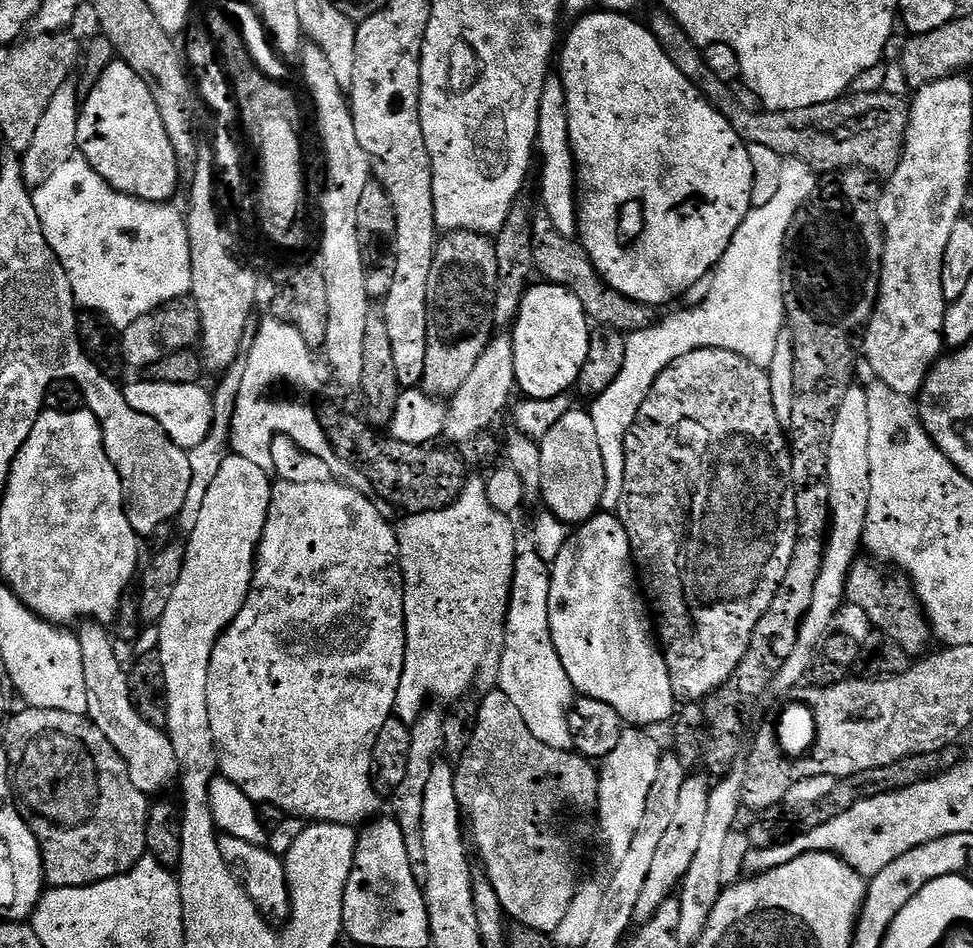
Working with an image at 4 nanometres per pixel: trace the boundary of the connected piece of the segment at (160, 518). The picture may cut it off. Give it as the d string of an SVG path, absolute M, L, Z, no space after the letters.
M97 386L91 393L90 408L108 411L108 416L100 420L104 449L124 487L124 509L130 518L130 526L134 526L137 536L147 538L183 510L192 488L192 460L188 457L191 455L178 447L154 418L130 407L124 395L112 397L110 393Z

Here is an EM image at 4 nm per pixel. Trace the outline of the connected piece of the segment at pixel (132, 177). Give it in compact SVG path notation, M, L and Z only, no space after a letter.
M116 58L89 88L78 118L79 155L114 190L155 204L171 201L180 184L182 165L176 161L150 86L127 62Z

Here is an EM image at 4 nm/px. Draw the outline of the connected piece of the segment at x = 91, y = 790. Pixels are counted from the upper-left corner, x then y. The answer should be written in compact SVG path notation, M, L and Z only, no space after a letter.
M29 707L23 711L7 721L2 744L8 749L8 762L14 769L16 803L40 843L45 881L54 888L81 888L122 876L135 868L148 852L146 826L150 800L130 782L130 770L118 750L110 746L106 734L87 715Z

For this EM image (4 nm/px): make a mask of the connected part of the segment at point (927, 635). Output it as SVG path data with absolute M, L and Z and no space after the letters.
M857 559L852 565L844 587L847 603L860 606L866 612L871 627L894 638L894 642L898 642L898 646L902 646L910 658L923 657L929 651L928 643L933 643L934 637L911 580L899 570L893 570L875 559L867 559Z

